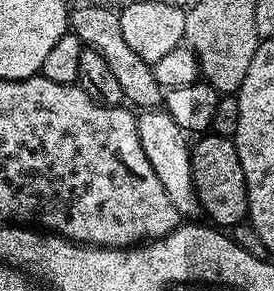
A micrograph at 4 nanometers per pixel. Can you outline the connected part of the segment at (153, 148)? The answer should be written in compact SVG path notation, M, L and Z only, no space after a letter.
M163 108L144 109L137 116L137 129L143 152L159 178L167 198L171 198L171 206L175 206L178 217L200 217L202 215L201 203L193 185L192 149L190 141L187 142L188 135Z

